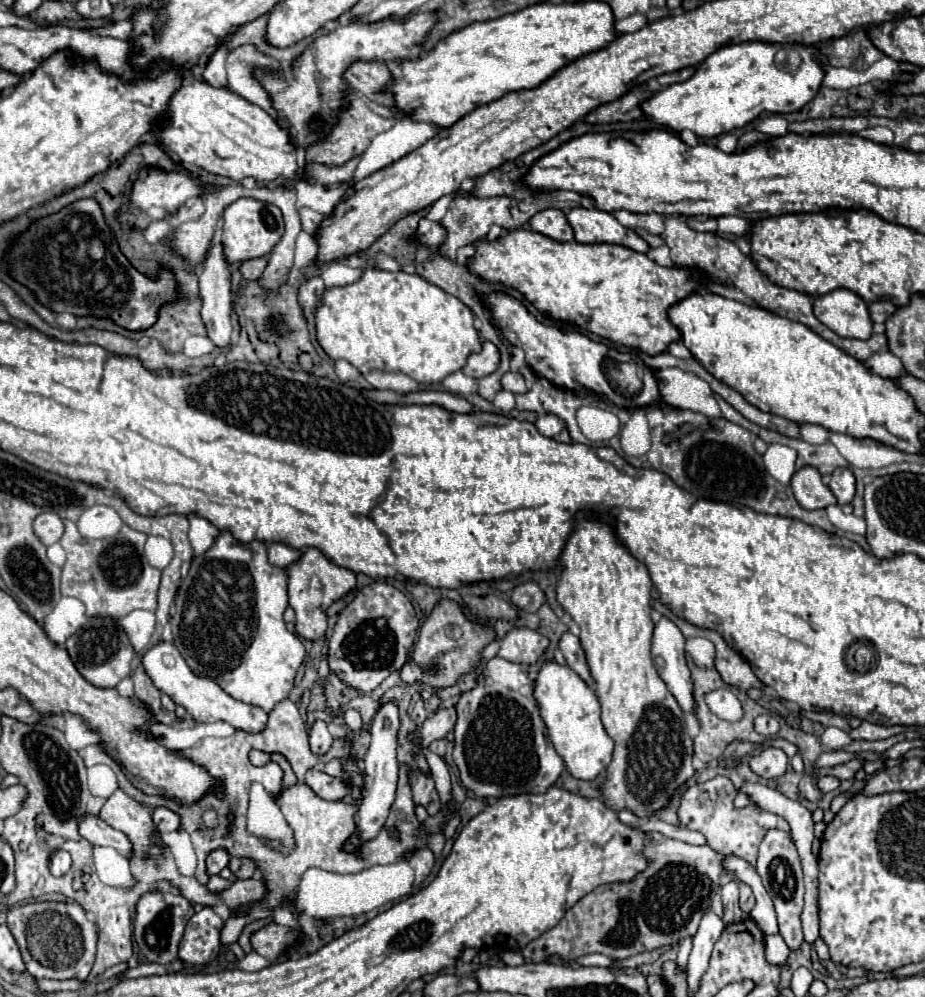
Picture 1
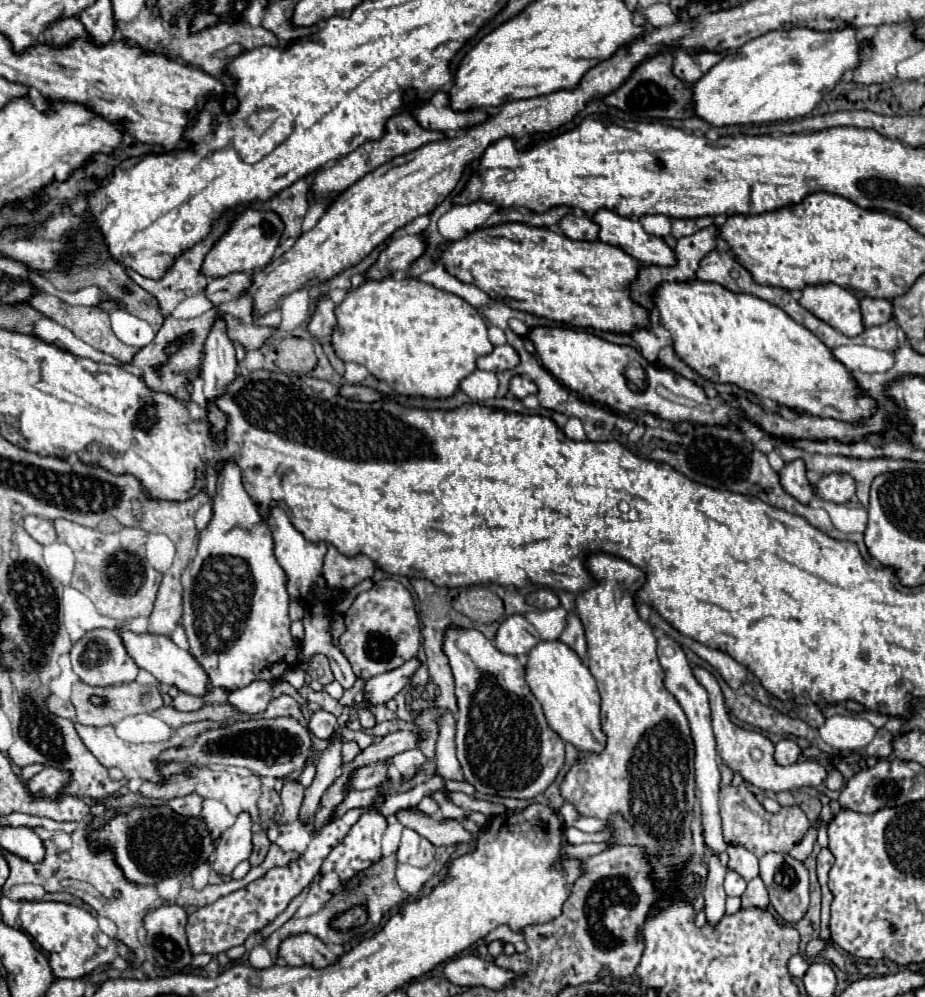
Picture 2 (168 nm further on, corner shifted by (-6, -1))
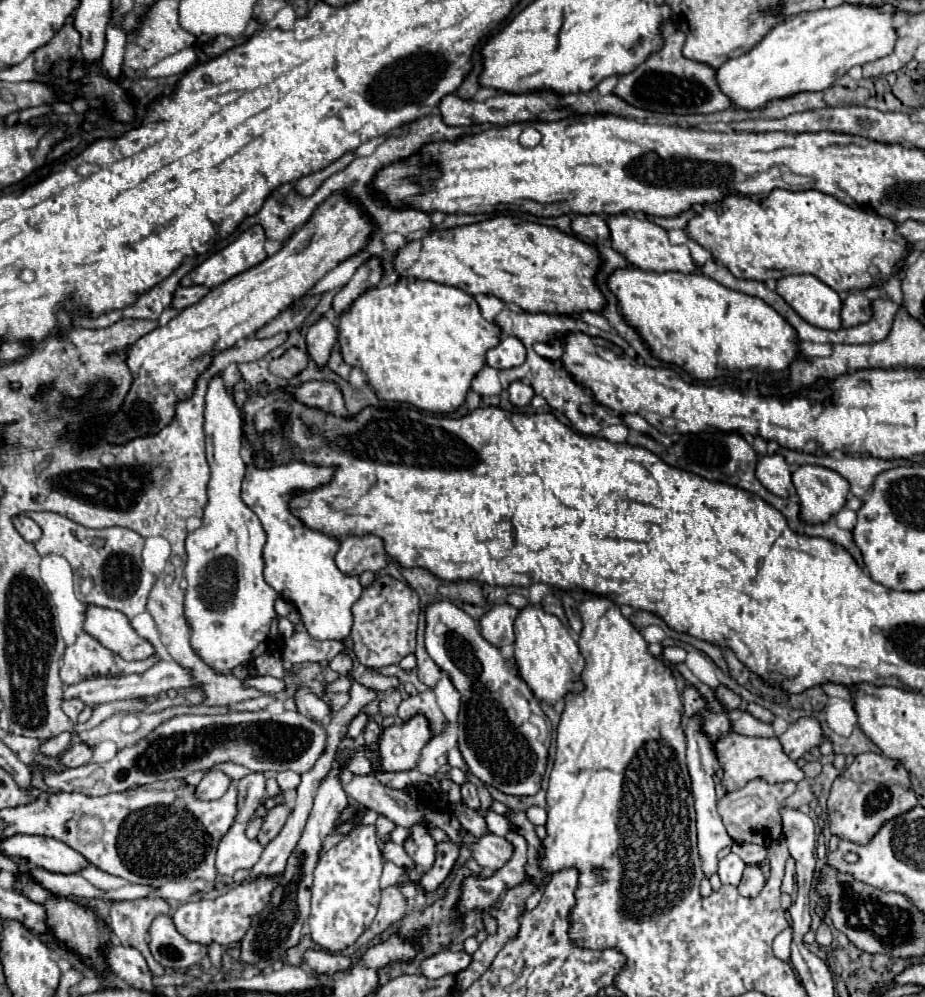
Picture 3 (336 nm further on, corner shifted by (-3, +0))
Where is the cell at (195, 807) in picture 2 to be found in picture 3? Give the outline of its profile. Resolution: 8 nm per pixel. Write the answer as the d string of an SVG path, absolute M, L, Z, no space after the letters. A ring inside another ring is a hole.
M208 772L196 786L198 800L218 800L230 786L230 778L222 772Z

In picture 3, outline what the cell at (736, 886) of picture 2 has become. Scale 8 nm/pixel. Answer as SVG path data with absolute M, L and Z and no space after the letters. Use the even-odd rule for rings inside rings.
M728 854L726 858L720 860L718 876L720 876L722 884L734 884L734 886L738 886L740 880L742 880L744 868L746 868L746 864L736 854Z

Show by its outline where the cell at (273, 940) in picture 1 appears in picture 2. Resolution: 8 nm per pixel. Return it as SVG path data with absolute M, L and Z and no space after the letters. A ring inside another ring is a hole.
M309 933L287 937L281 943L279 955L285 959L287 965L313 965L317 969L333 965L339 959L321 939Z

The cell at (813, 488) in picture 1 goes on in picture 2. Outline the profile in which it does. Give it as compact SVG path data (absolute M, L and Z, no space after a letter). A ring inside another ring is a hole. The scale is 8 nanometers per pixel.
M801 459L783 465L783 469L779 471L779 483L791 497L801 501L803 505L807 505L815 497L813 485L805 477L805 463Z

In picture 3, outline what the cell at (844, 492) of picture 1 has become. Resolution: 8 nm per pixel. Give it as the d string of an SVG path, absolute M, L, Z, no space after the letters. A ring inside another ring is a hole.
M804 464L792 474L800 496L800 516L806 522L824 522L844 508L850 484L828 468Z

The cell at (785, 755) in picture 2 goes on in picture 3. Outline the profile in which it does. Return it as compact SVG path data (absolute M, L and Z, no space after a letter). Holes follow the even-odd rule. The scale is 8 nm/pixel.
M800 718L798 722L790 724L788 730L778 736L782 750L786 752L786 756L790 756L792 760L802 758L812 746L824 742L824 734L820 730L820 724L812 718Z

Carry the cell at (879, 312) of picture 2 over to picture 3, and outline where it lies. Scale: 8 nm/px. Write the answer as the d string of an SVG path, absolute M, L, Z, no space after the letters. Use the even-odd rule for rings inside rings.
M852 292L848 294L842 306L842 326L850 328L850 326L866 324L866 320L870 320L872 314L874 310L870 308L870 298L866 298L862 292Z

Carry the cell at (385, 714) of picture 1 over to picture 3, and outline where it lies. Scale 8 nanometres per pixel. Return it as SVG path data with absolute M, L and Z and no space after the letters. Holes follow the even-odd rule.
M360 824L334 848L330 848L314 870L310 934L316 944L326 950L344 950L372 924L380 902L382 850L376 826Z

